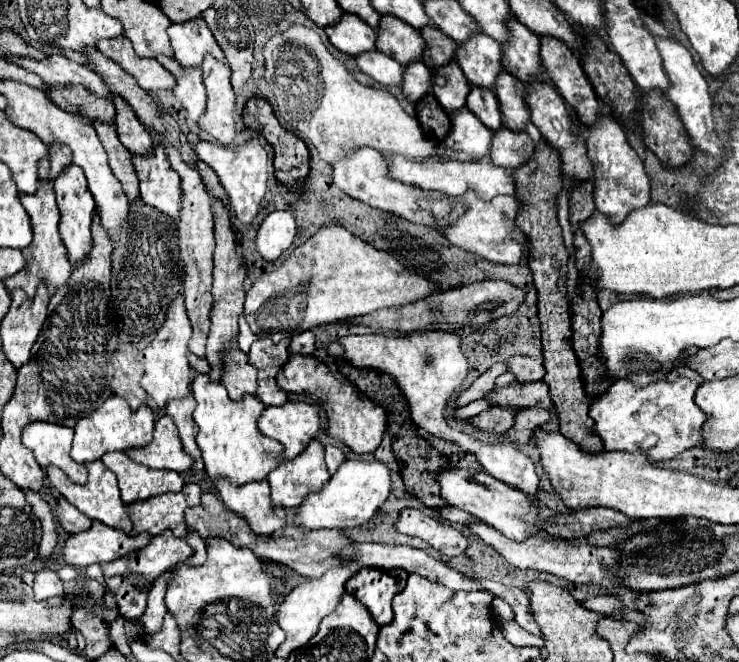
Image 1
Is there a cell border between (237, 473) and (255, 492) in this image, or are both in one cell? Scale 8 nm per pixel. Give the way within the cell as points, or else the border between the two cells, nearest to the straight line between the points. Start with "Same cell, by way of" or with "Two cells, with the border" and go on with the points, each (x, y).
Two cells, with the border (213, 480), (216, 480), (217, 478), (228, 478), (229, 482), (233, 483), (233, 486), (244, 486), (246, 483), (267, 480)

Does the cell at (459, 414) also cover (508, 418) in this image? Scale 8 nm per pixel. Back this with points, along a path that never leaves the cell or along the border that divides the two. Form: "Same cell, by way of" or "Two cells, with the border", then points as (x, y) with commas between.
Two cells, with the border (468, 420), (478, 415), (478, 413), (481, 413), (482, 411), (489, 409), (491, 406)

